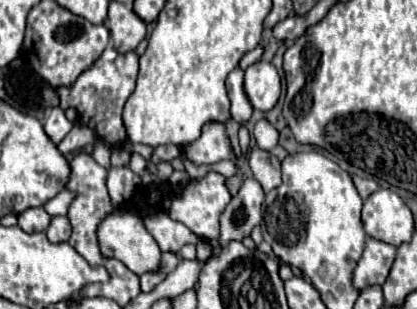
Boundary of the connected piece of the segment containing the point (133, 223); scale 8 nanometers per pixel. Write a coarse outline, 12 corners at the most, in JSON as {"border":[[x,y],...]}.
{"border":[[111,213],[99,225],[101,253],[133,273],[161,269],[161,249],[141,215]]}

